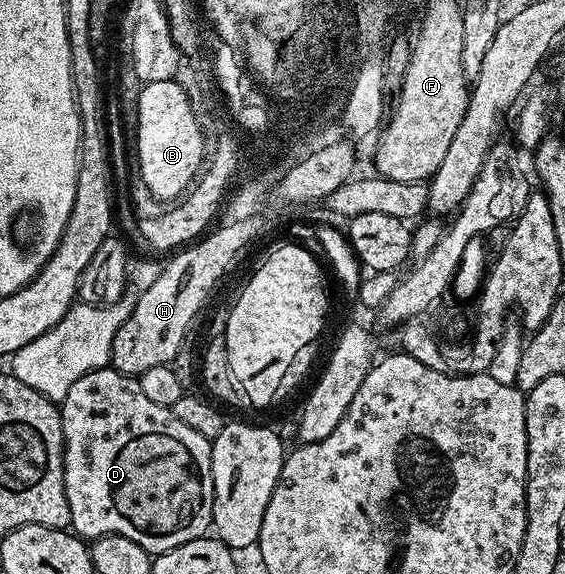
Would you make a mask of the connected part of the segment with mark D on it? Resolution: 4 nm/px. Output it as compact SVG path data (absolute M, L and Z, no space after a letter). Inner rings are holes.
M106 367L96 369L83 379L75 379L67 391L67 399L59 402L61 410L61 426L63 427L63 439L65 440L65 494L67 495L67 507L71 507L71 519L69 520L72 532L82 539L96 539L107 535L123 535L131 539L131 543L139 543L150 555L166 553L177 549L180 545L186 545L188 541L194 541L206 536L213 524L213 480L211 479L211 451L213 446L199 431L191 431L179 419L175 419L172 409L159 407L159 403L151 403L147 395L143 395L143 387L139 387L136 377L129 377L126 373L120 373L118 369Z

